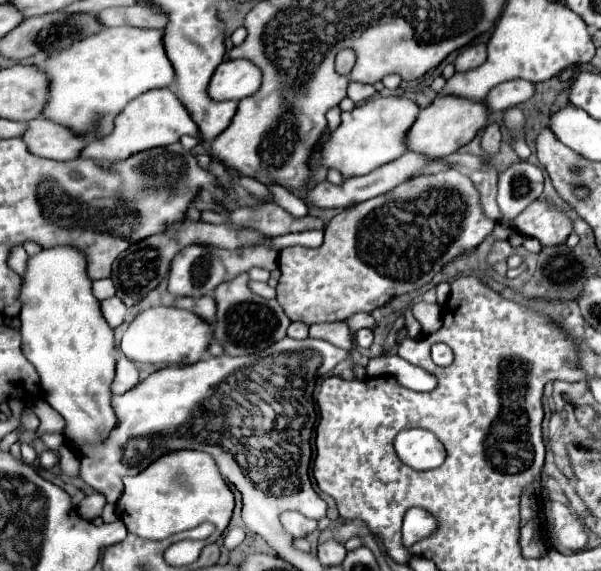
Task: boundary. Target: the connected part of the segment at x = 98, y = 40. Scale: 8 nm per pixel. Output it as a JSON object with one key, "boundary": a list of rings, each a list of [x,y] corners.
{"boundary":[[[106,27],[90,35],[56,57],[52,55],[42,71],[50,79],[50,97],[44,117],[82,133],[88,141],[108,135],[116,115],[138,95],[168,87],[174,81],[174,69],[166,57],[162,29]]]}

